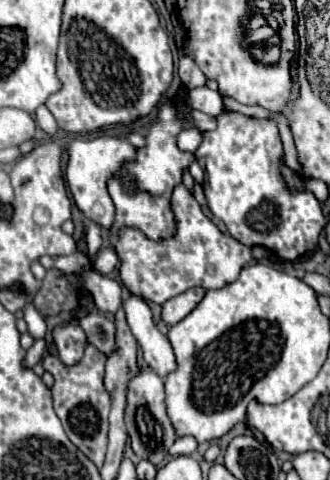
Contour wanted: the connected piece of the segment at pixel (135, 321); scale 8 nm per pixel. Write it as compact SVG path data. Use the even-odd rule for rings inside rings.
M131 295L123 303L123 309L127 313L127 323L143 351L145 363L159 377L165 379L169 373L173 373L177 369L177 361L175 361L173 347L169 345L169 339L157 331L149 305L141 297Z

